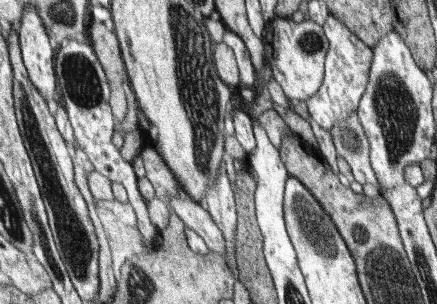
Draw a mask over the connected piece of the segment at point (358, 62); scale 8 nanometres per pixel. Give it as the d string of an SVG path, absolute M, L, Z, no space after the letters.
M334 16L327 17L323 28L330 41L329 54L325 60L325 78L319 90L306 103L313 120L325 131L329 131L333 126L339 126L353 111L358 112L359 99L365 92L369 77L373 50Z

